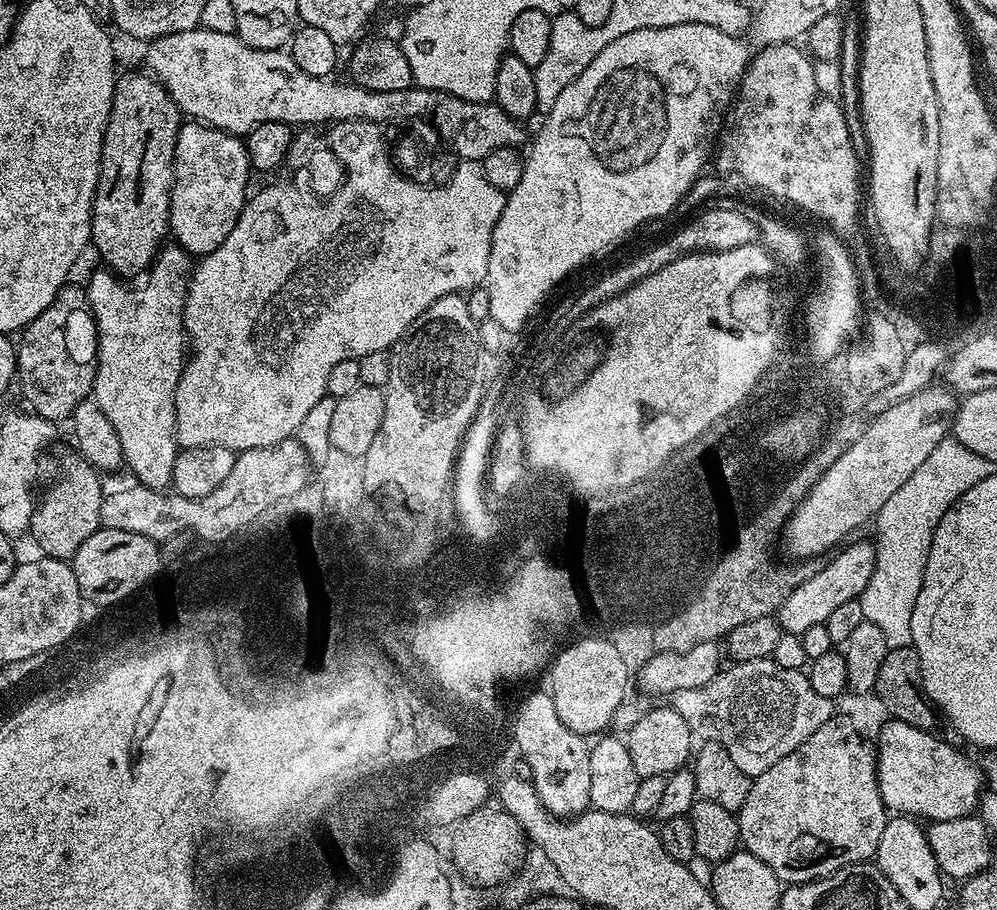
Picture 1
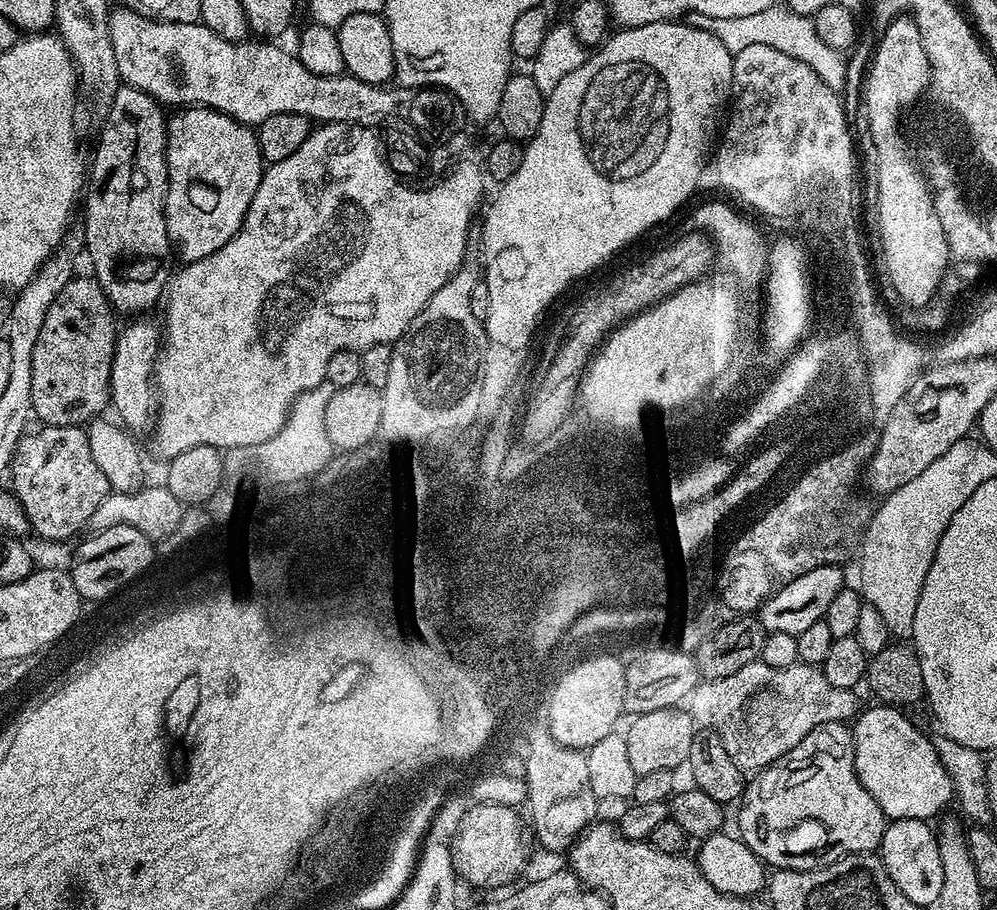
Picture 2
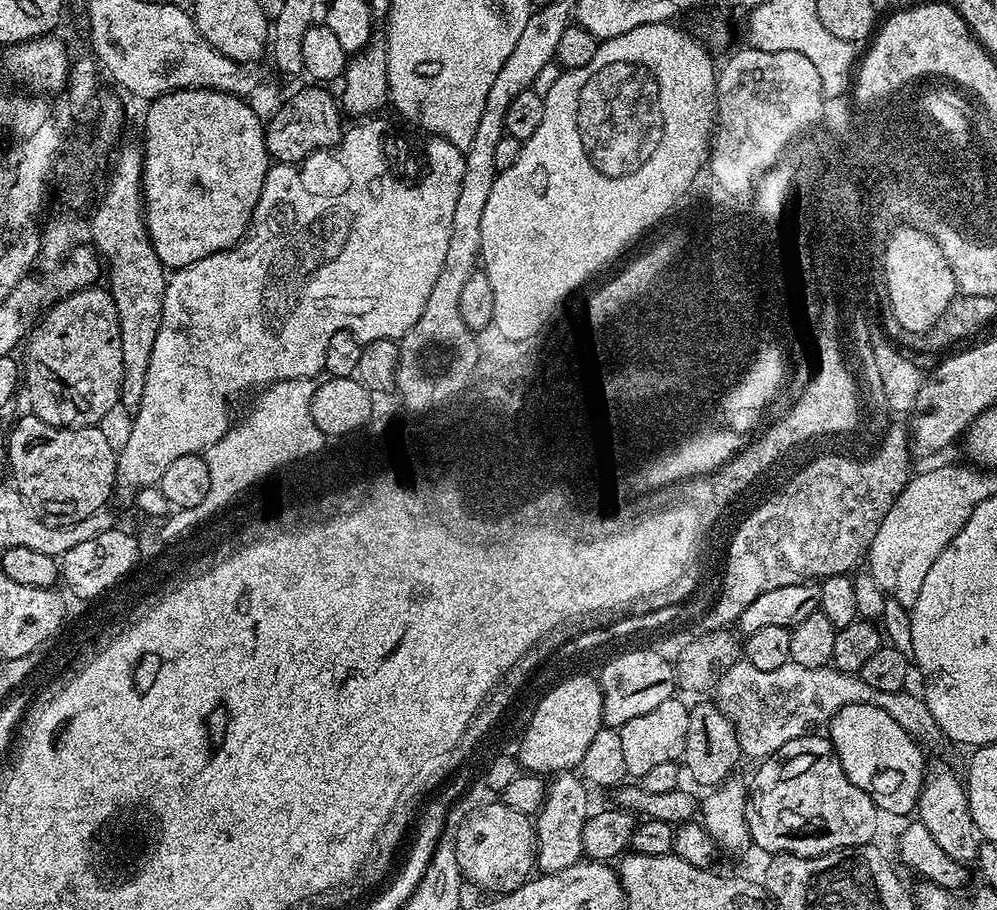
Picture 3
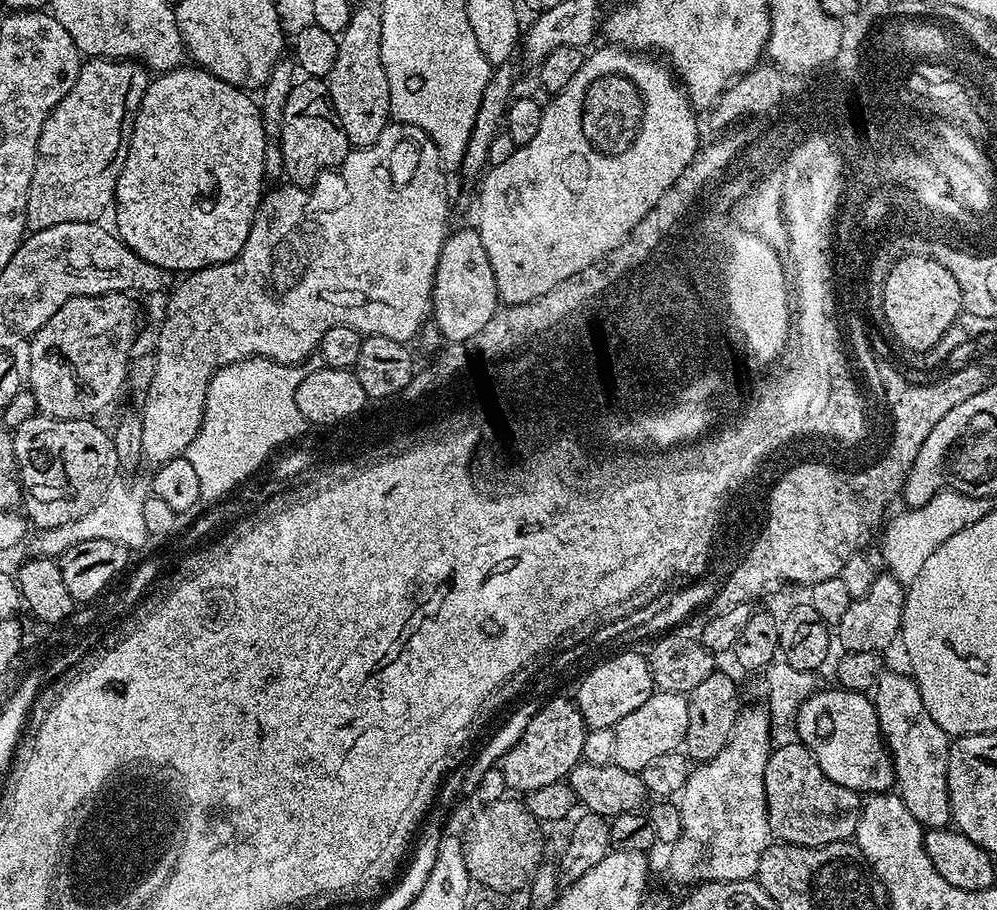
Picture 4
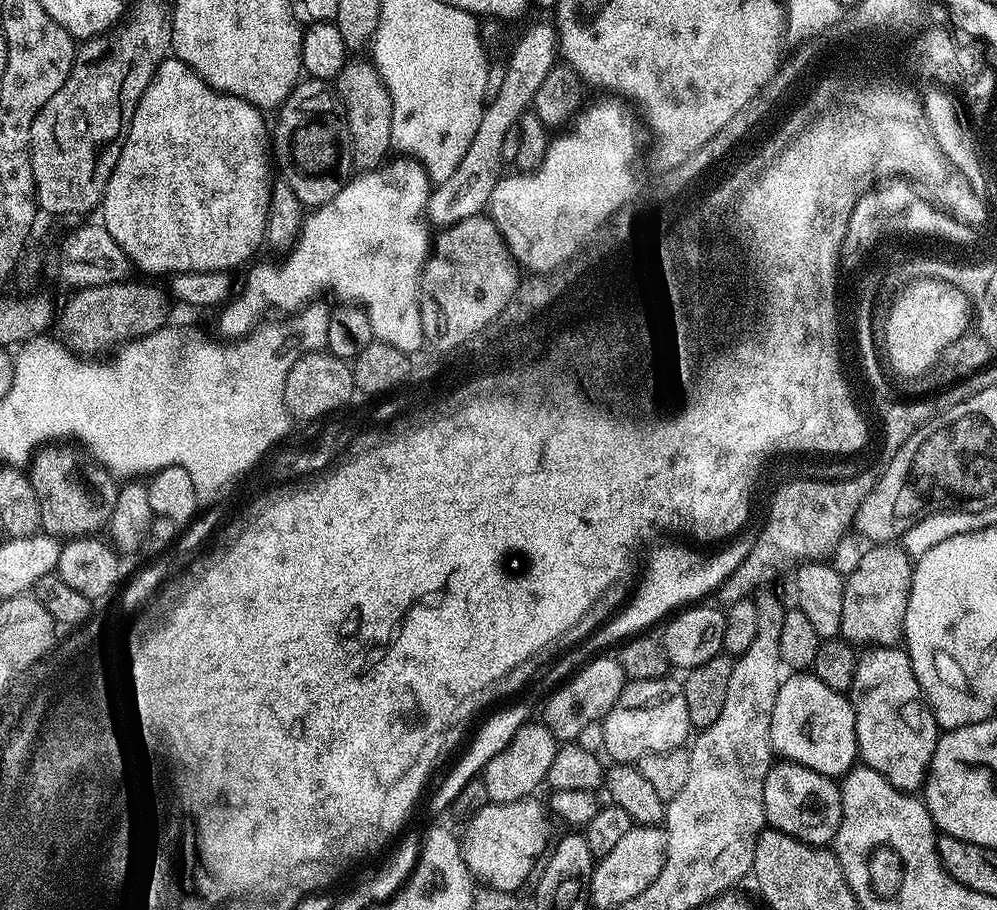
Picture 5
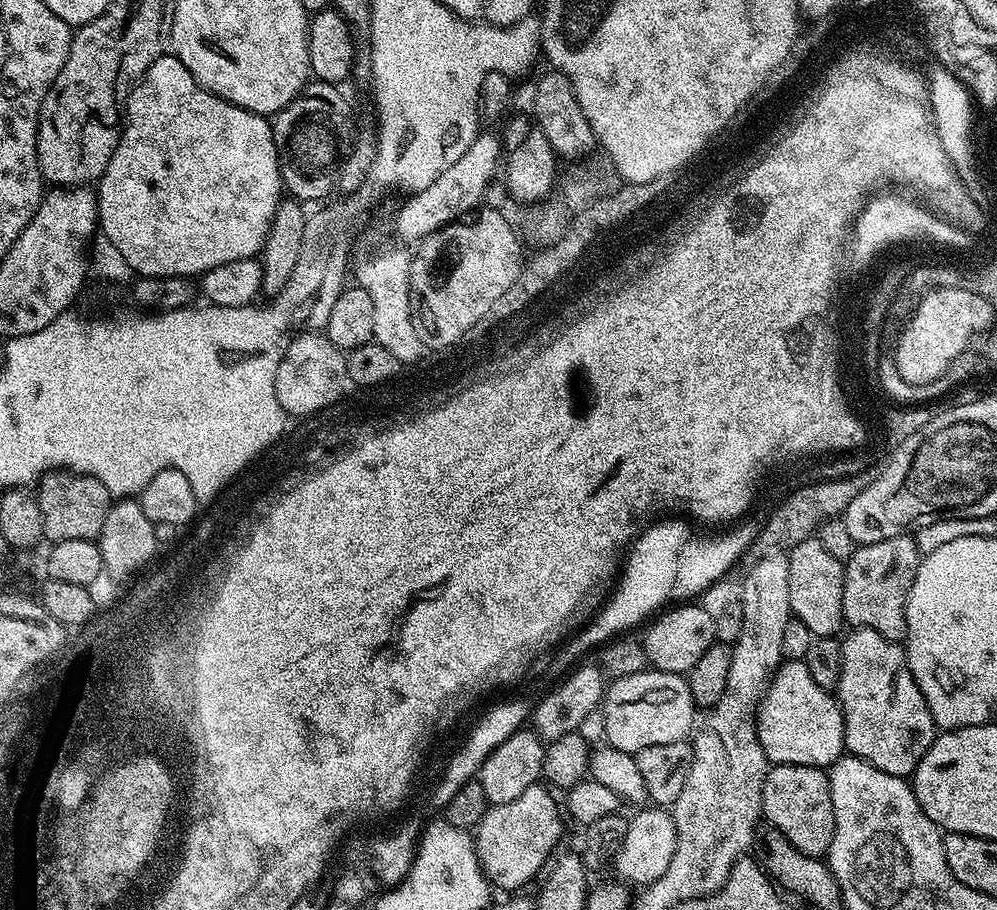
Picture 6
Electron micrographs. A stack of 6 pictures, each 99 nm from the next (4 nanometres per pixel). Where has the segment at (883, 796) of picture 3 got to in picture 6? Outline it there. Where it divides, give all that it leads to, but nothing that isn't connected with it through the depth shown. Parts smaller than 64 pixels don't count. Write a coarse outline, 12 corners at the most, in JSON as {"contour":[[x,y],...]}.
{"contour":[[803,660],[775,669],[754,719],[769,765],[827,769],[844,713]]}

